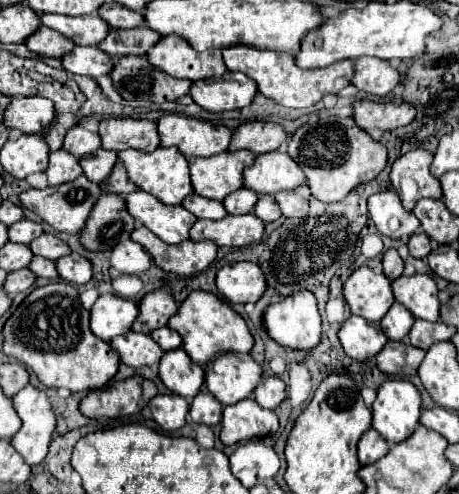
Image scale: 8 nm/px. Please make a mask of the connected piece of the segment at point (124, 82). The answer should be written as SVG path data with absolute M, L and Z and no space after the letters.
M121 57L113 71L111 71L111 81L113 87L119 91L119 95L125 101L143 101L149 99L153 103L165 103L165 101L177 101L179 97L189 93L191 81L183 81L183 79L175 79L175 77L167 77L167 73L155 69L153 65L149 65L147 57Z

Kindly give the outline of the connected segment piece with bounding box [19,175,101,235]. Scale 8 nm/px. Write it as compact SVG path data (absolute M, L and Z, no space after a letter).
M77 177L75 181L63 183L59 187L45 187L45 189L27 189L23 193L19 193L19 201L23 209L33 211L35 215L39 215L45 223L49 223L55 231L65 231L65 233L79 233L79 229L83 229L95 201L99 199L99 185L87 181L87 177Z

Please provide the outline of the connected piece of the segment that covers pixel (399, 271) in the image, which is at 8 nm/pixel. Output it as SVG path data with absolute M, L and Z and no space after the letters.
M387 249L383 253L383 273L395 281L397 277L403 275L403 259L399 257L399 253L395 249Z

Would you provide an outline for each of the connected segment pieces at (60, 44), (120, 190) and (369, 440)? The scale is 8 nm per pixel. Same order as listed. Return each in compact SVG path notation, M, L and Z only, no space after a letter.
M39 27L31 37L27 37L25 45L39 57L57 57L57 59L61 59L63 53L69 53L75 47L73 41L67 41L61 33L55 33L47 27Z
M115 163L111 175L101 181L101 189L107 193L115 193L115 195L127 195L131 191L137 191L137 187L131 181L127 181L125 169L119 163Z
M369 429L367 433L363 433L363 437L359 439L359 463L367 465L367 463L375 463L381 457L385 457L389 451L387 441L375 431Z

